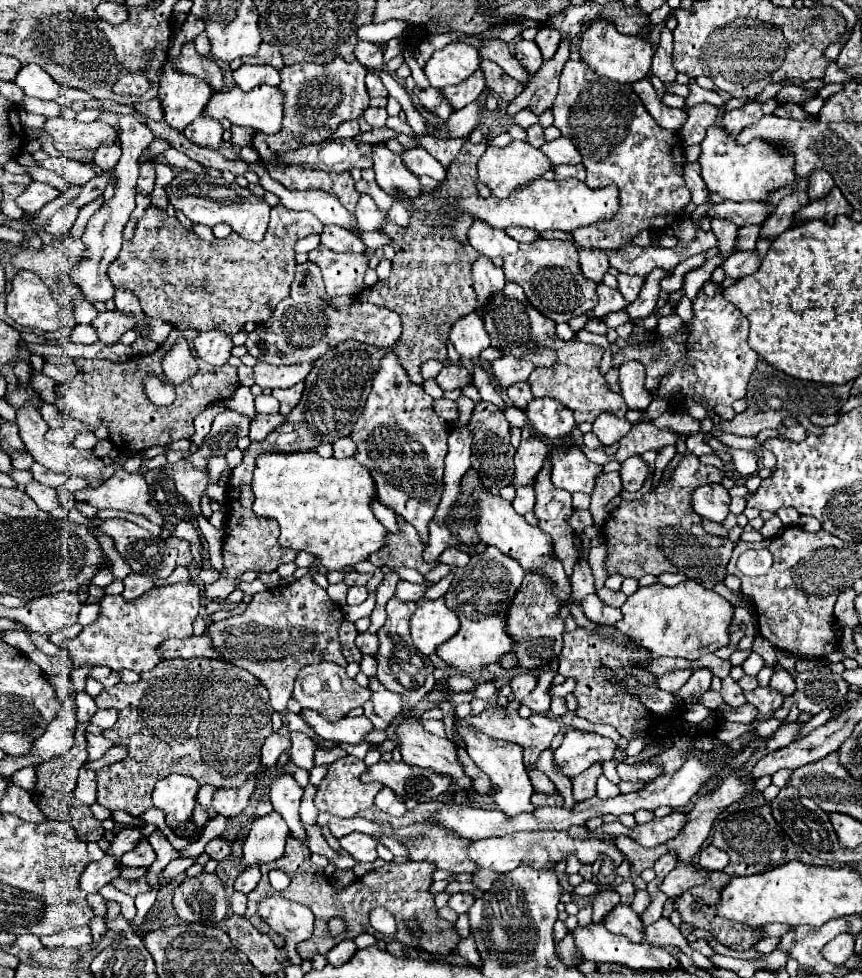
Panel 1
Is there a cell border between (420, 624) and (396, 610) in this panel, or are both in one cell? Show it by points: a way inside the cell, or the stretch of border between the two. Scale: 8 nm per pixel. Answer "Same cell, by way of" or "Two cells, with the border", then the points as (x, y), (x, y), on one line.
Two cells, with the border (416, 602), (415, 612), (412, 614), (410, 620), (410, 634), (414, 646), (421, 653), (424, 653), (428, 656)

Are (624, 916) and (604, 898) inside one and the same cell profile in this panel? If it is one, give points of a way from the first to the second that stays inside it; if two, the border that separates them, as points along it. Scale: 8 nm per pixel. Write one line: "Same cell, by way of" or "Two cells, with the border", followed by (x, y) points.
Two cells, with the border (603, 924), (604, 918), (620, 903)

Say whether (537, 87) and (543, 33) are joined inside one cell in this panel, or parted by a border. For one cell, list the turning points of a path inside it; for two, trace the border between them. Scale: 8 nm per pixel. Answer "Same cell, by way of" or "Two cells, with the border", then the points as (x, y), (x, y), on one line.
Two cells, with the border (544, 61), (548, 61), (549, 59), (551, 59), (551, 57), (553, 57), (553, 55), (555, 55), (559, 43), (563, 39)

